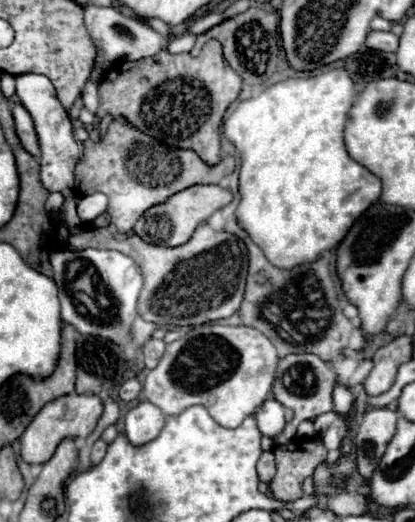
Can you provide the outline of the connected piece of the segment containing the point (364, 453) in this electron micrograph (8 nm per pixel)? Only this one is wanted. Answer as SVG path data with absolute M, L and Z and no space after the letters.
M368 409L362 417L362 423L356 427L358 471L366 479L378 467L378 461L382 459L384 449L396 431L396 419L398 419L396 411Z

